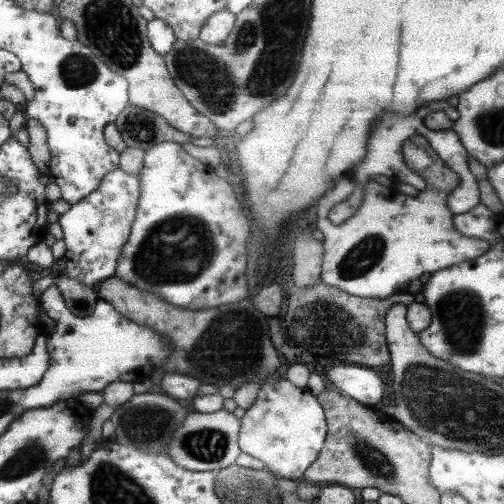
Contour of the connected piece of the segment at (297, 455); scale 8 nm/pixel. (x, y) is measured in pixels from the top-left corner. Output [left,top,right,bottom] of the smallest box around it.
[238,378,327,480]

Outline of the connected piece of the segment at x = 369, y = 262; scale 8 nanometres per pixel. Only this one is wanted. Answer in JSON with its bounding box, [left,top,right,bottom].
[316,160,489,299]

